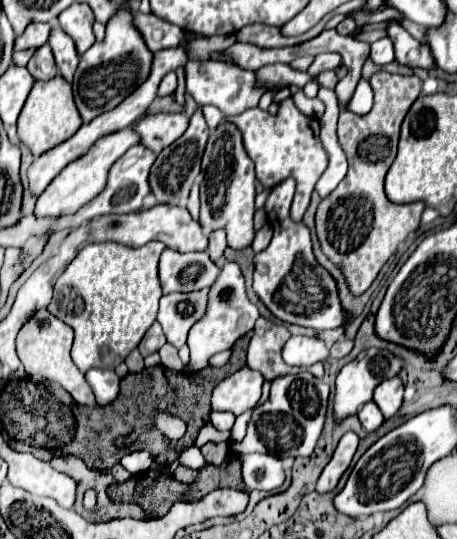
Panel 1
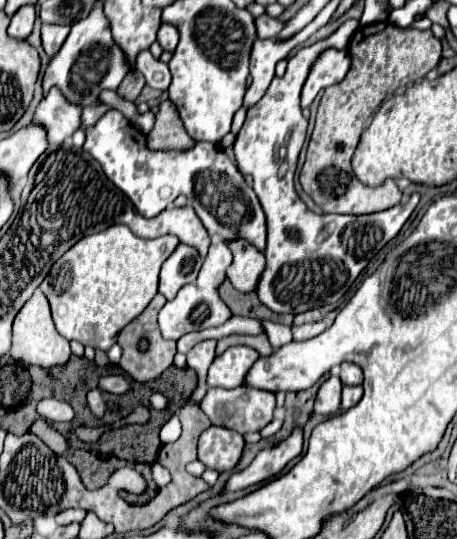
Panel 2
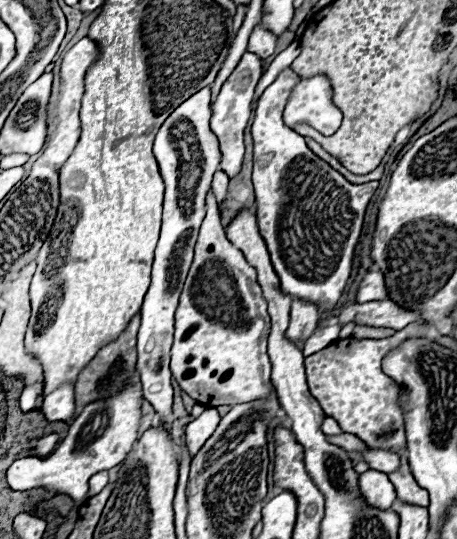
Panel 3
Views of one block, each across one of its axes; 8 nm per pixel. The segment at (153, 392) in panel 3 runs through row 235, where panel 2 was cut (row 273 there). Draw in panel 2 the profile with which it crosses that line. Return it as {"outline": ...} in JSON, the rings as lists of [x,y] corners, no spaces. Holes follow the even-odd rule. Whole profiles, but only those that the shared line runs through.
{"outline":[[[180,244],[172,256],[162,264],[162,272],[160,272],[160,294],[164,294],[168,300],[172,300],[178,290],[184,284],[190,284],[198,278],[198,270],[202,266],[202,258],[198,254],[198,250]]]}

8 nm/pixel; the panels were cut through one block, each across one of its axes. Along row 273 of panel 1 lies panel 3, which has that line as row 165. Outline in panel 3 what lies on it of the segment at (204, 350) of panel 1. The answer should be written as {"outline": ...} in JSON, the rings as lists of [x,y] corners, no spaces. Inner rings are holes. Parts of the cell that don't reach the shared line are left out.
{"outline":[[[246,52],[240,60],[240,64],[236,66],[236,70],[230,74],[230,78],[224,82],[216,102],[212,104],[212,120],[210,120],[210,128],[212,132],[218,136],[220,142],[220,152],[222,152],[222,162],[220,168],[232,178],[234,174],[238,174],[238,170],[242,168],[242,158],[244,158],[244,128],[248,126],[250,120],[250,102],[254,96],[254,86],[258,84],[262,76],[262,66],[260,66],[260,58],[256,54]]]}

